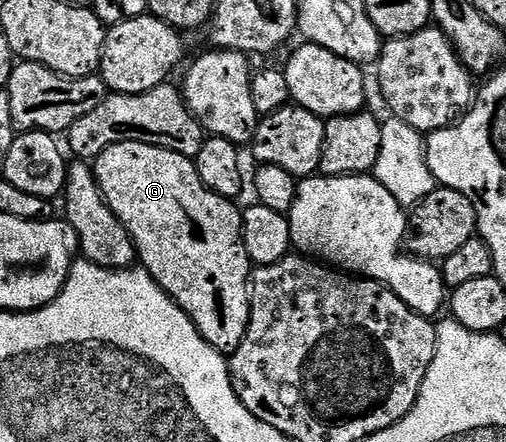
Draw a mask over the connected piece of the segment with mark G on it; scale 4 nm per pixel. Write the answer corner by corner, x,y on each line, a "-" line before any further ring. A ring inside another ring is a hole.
117,142
109,146
99,158
93,159
92,169
94,179
98,181
98,187
102,193
102,199
108,204
108,208
112,208
112,212
120,220
120,224
126,226
126,230
130,234
130,239
134,241
134,253
137,261
140,263
141,269
149,272
156,280
156,284
168,297
179,306
185,314
196,324
196,328
200,332
200,336
204,340
208,340
208,344
212,344
219,352
227,356
233,354
244,340
246,329
248,328
248,320
250,319
250,287
252,285
252,263
248,252
244,248
244,236
242,235
242,210
239,209
231,199
224,196
216,196
216,192
212,192
204,184
204,180
200,180
198,170
194,166
193,158
185,158
176,152
172,152
168,148
160,148
152,144
144,144
143,142

